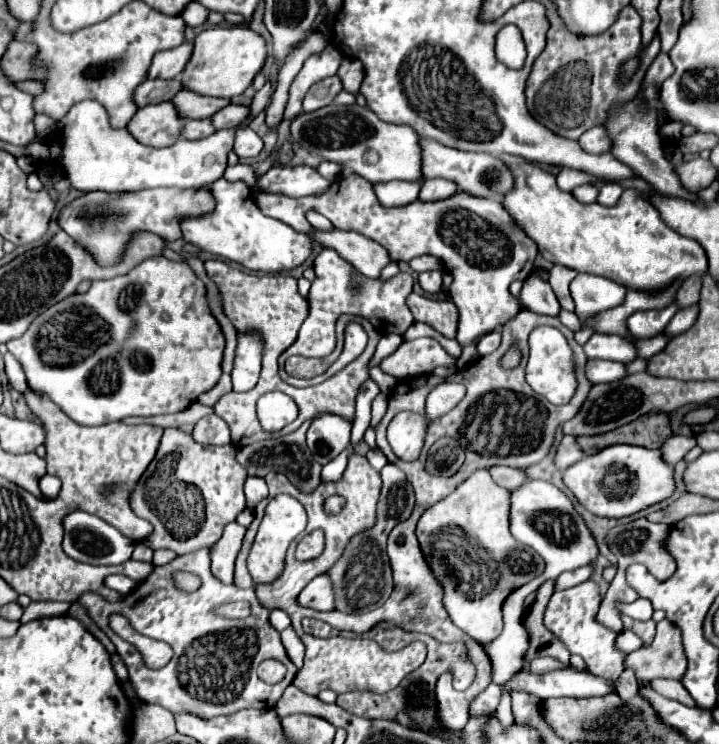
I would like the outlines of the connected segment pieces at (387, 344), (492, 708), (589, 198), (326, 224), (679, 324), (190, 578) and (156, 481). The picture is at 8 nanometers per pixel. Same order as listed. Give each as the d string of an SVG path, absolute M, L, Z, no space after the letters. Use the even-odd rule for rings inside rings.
M386 334L386 336L382 336L382 338L380 338L380 344L378 344L378 348L376 348L376 354L374 354L372 362L370 362L370 366L380 364L382 358L390 356L390 354L400 346L400 342L402 342L402 336L398 336L398 334Z
M490 684L480 696L476 696L476 700L472 700L472 704L470 704L470 718L496 712L498 702L500 702L500 694L502 694L502 688L496 686L496 684Z
M584 184L584 186L574 188L572 194L574 194L576 200L580 200L580 202L596 202L596 198L598 198L598 186Z
M308 210L308 212L306 212L306 220L308 220L312 226L320 228L320 230L328 230L328 228L334 228L334 226L330 224L330 220L326 220L322 214L318 214L318 212L314 212L314 210Z
M698 304L688 306L686 310L678 310L678 314L670 320L670 324L664 332L670 336L678 336L678 334L686 332L696 322L696 318L698 318Z
M178 571L174 574L174 581L178 588L182 588L182 590L196 590L198 586L200 586L200 580L198 580L198 576L184 571Z
M166 428L154 460L130 494L132 512L154 526L144 544L152 550L174 550L178 556L202 546L214 546L224 526L234 522L246 508L244 480L246 470L236 460L236 446L202 446L190 434ZM176 480L184 486L172 486Z

